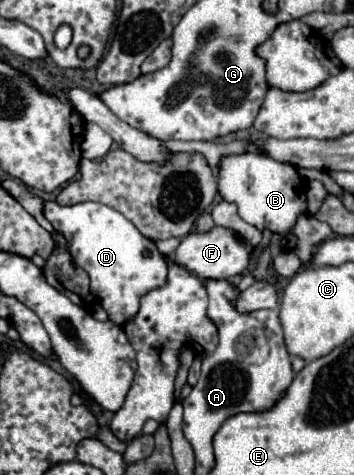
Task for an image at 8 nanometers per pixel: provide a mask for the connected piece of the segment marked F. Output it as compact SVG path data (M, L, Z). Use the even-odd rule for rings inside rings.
M212 227L206 233L188 233L174 253L174 263L182 265L186 271L196 275L198 279L230 279L240 275L250 263L252 247L244 245L230 229Z

